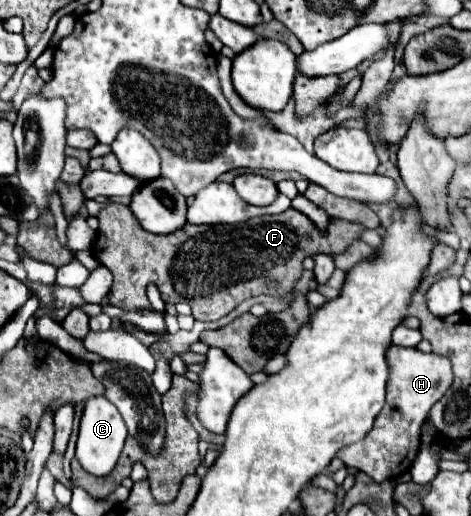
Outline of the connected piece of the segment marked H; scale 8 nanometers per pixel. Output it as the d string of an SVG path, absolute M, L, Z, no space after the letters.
M389 346L387 348L387 366L389 366L389 380L387 380L387 398L385 406L375 418L373 428L367 436L351 446L345 446L337 452L347 466L357 468L369 474L373 480L383 482L387 478L399 478L409 472L415 454L419 452L419 438L421 426L429 416L429 410L435 402L439 402L453 382L453 370L449 358L443 358L435 352L421 352L417 348L403 348L403 346Z

